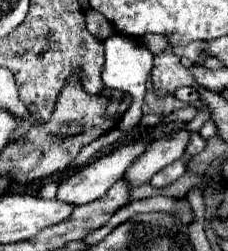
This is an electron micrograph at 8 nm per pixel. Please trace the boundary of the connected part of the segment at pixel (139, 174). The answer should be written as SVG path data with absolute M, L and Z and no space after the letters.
M180 129L164 139L152 141L150 147L126 169L122 179L130 187L138 187L138 185L148 183L154 173L158 173L160 169L164 169L166 165L170 165L172 161L182 157L182 153L188 145L188 139L190 139L190 133Z

